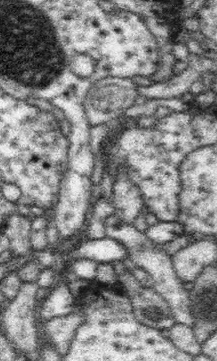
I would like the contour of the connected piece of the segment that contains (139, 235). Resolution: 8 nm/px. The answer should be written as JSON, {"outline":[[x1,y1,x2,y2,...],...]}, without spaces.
{"outline":[[116,215,108,216,105,219,105,233,107,237,121,243,127,249,128,258,135,263,137,268,144,269,154,281,152,289,156,291,169,306,169,311,176,321,181,321,183,325,192,328,195,323,192,320,192,305,190,302,189,291,180,282,171,261,170,255,162,250,161,245,154,243,144,232,134,228,132,224,122,223]]}

